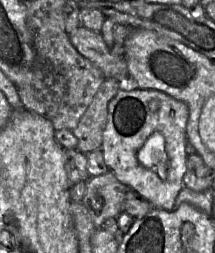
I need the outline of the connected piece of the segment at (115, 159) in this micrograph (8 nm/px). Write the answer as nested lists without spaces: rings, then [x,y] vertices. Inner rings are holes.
[[[120,89],[108,104],[101,146],[105,163],[121,183],[137,191],[155,208],[173,211],[176,196],[184,187],[188,117],[185,102],[155,89]],[[152,100],[159,102],[157,111],[149,107]]]

